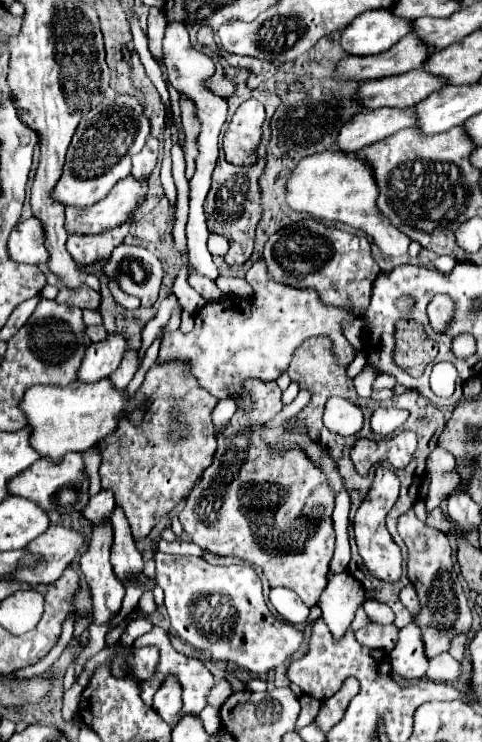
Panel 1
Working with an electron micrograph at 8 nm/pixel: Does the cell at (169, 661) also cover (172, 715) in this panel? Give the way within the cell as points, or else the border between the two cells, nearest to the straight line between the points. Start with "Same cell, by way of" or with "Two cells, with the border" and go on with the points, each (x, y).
Two cells, with the border (154, 705), (155, 693), (161, 688), (165, 679), (175, 676), (182, 687), (182, 714), (184, 716)

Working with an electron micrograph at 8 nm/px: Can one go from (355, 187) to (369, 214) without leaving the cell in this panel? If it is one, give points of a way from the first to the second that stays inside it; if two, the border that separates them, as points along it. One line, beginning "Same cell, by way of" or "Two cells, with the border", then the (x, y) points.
Same cell, by way of (367, 193)

